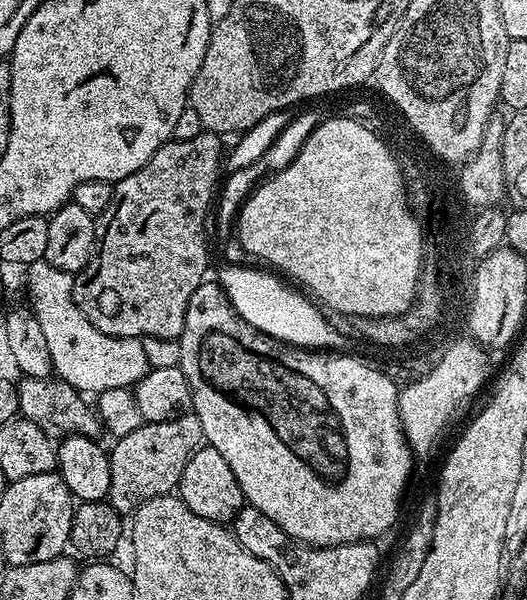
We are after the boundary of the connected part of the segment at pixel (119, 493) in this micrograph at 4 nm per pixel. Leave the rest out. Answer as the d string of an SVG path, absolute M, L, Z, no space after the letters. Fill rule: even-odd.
M194 412L177 414L164 422L144 422L137 432L114 439L115 447L109 450L111 479L107 493L112 508L133 512L145 500L153 500L153 496L172 493L178 487L181 472L185 472L185 464L204 442L201 420Z

